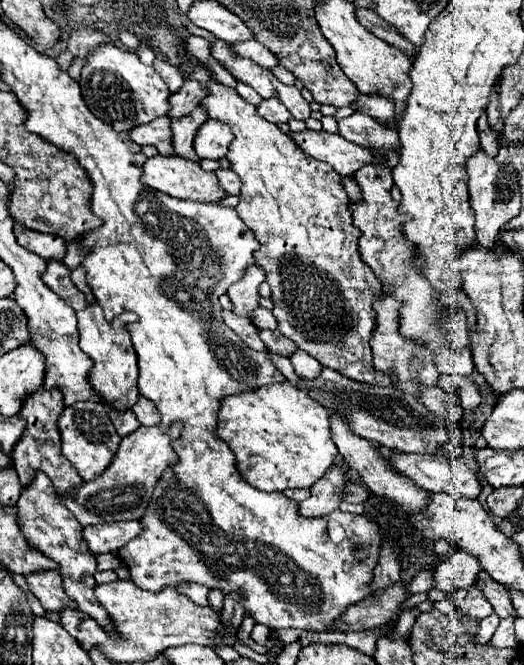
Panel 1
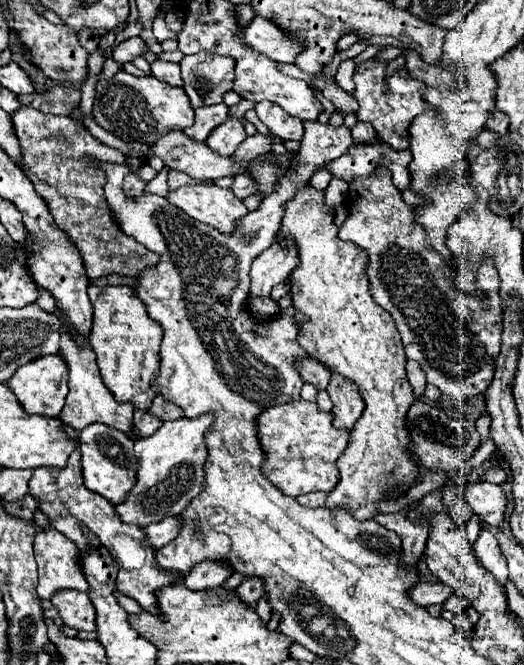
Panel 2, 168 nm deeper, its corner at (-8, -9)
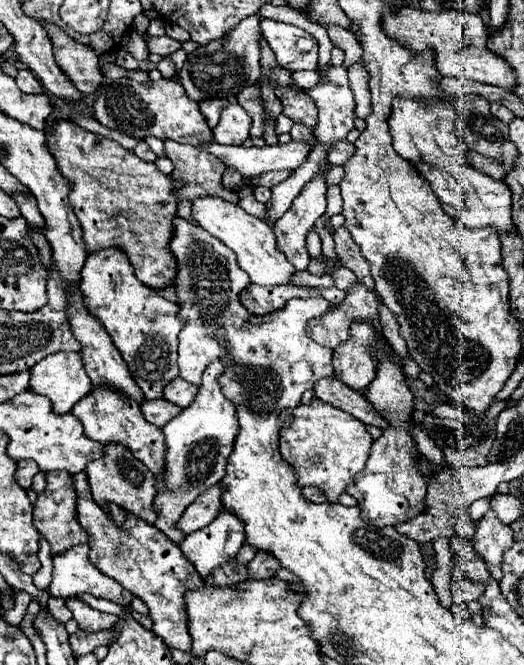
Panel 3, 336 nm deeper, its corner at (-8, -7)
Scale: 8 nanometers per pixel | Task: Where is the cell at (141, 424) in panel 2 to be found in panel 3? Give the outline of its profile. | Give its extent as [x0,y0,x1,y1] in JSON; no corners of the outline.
[140,398,182,428]

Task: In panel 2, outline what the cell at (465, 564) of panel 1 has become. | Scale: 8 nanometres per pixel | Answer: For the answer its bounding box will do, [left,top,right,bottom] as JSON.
[474,530,508,586]

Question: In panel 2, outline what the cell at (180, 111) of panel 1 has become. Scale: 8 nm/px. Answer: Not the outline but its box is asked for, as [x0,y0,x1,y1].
[180,52,236,110]

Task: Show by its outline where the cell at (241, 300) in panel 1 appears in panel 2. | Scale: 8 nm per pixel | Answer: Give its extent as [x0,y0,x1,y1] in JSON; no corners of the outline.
[250,238,300,296]

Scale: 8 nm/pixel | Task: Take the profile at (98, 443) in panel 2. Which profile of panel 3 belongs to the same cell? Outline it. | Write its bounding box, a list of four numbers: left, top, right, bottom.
[86,444,156,524]

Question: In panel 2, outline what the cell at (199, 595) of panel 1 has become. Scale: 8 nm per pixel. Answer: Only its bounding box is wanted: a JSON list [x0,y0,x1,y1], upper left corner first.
[184,560,232,590]

